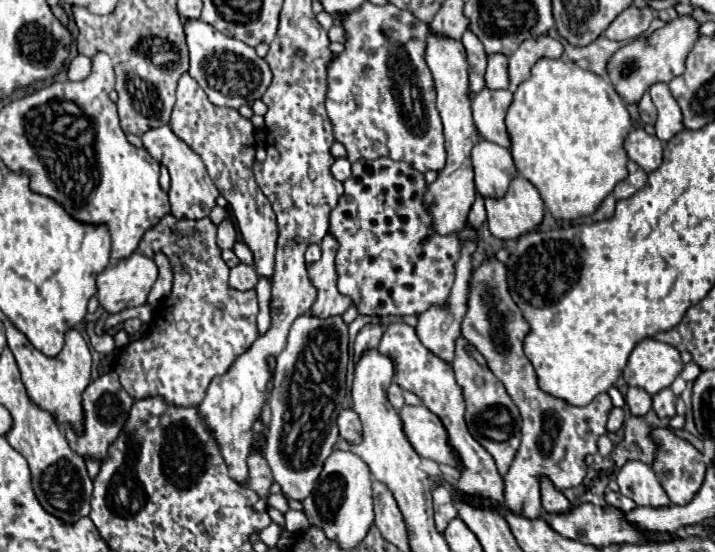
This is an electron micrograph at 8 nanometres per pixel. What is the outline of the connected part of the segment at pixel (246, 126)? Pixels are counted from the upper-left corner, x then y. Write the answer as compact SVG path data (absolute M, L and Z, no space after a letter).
M184 73L178 81L176 91L176 105L170 119L170 129L194 151L202 157L210 179L218 187L220 195L228 201L230 213L236 219L240 235L244 243L254 253L254 263L258 275L272 277L274 273L274 253L276 253L276 239L278 239L278 223L276 215L260 191L256 177L254 177L254 151L256 151L256 137L252 121L244 119L238 111L230 107L214 107L200 85Z

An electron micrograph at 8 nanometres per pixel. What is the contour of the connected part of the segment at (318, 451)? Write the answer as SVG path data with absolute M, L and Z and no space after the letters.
M312 313L300 315L288 333L286 349L276 357L274 389L270 393L272 421L266 441L266 461L274 481L290 499L304 501L316 485L324 459L338 441L336 417L346 397L348 325L340 315L320 319Z

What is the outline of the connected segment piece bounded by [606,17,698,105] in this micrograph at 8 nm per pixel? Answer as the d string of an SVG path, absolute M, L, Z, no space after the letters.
M678 17L666 27L654 31L652 35L638 37L632 43L620 47L606 65L606 79L614 85L616 93L626 105L636 105L644 91L656 83L670 83L674 77L684 73L684 59L698 39L698 23L692 17Z

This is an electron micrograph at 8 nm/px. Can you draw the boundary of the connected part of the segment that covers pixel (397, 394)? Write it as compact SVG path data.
M392 383L392 385L390 385L390 389L388 389L388 401L392 403L392 407L394 407L396 411L400 411L400 407L404 407L402 389L400 389L396 383Z

